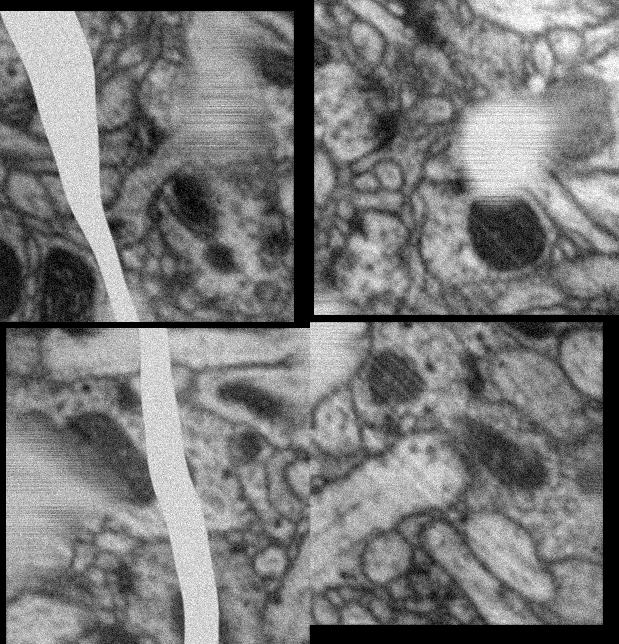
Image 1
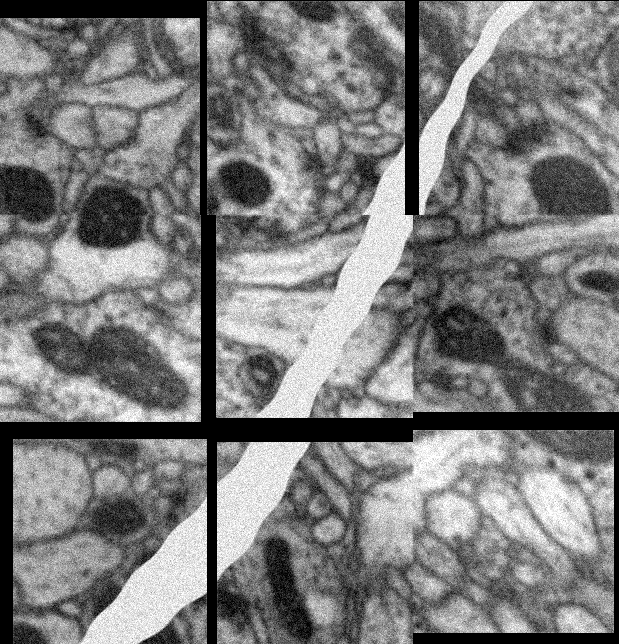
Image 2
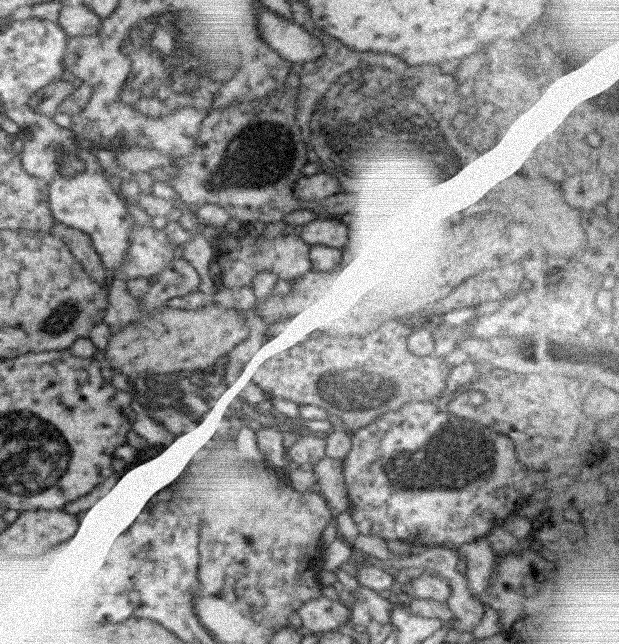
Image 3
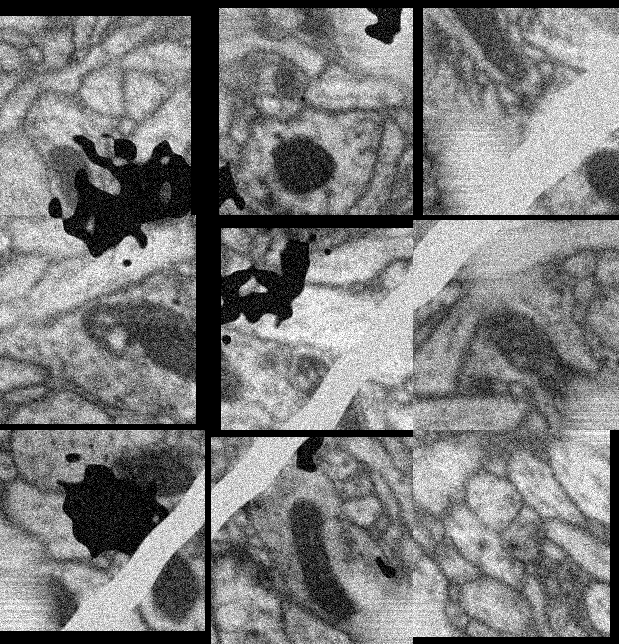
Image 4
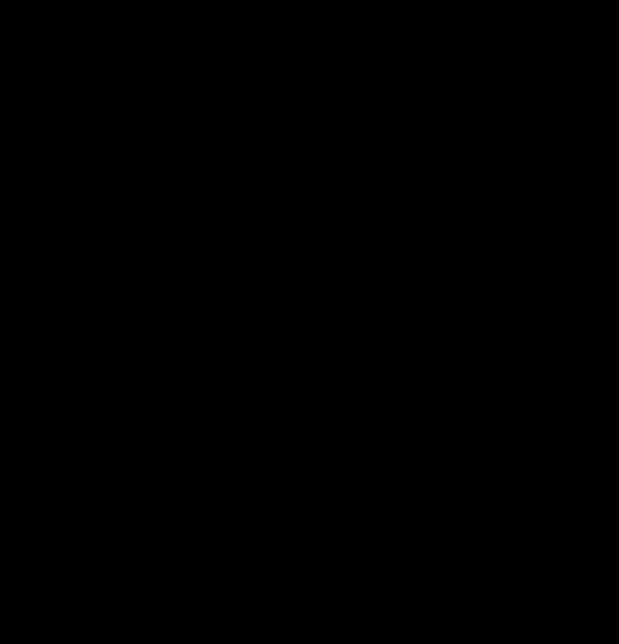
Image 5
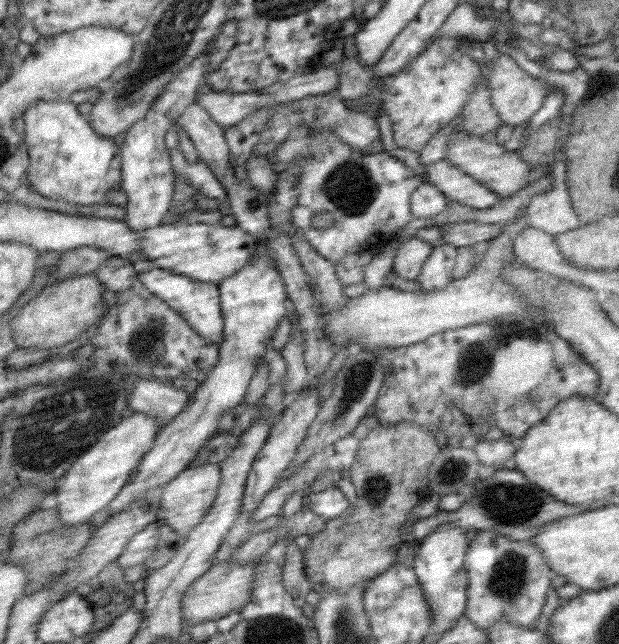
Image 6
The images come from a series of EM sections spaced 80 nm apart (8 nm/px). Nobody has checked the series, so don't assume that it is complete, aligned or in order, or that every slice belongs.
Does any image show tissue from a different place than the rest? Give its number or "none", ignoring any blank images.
3

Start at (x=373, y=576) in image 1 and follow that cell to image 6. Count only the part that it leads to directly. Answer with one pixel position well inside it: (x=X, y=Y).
(x=184, y=502)

